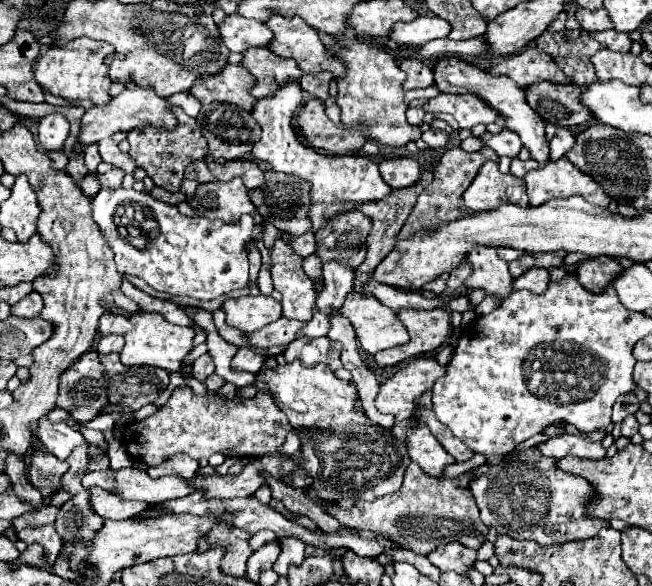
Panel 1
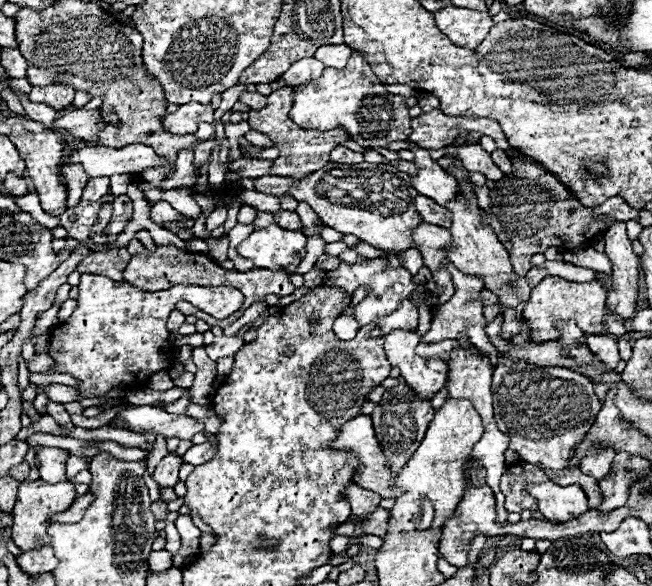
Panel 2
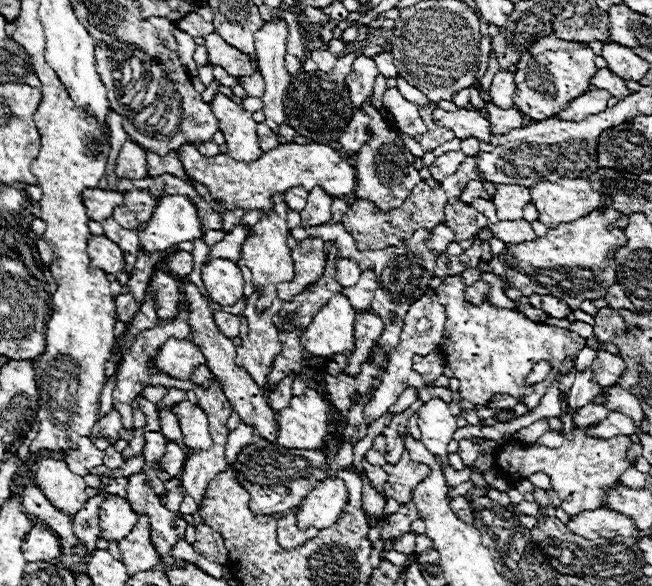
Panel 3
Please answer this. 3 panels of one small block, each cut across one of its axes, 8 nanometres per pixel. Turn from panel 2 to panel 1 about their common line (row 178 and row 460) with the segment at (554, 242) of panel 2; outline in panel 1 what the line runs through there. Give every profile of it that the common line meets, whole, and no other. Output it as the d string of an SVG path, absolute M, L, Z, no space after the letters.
M512 450L502 464L490 466L488 472L470 482L470 490L480 508L486 526L496 528L516 540L532 540L538 546L554 546L594 538L600 528L610 526L608 520L588 516L588 502L596 498L596 490L580 476L570 476L558 468L558 460L546 458L540 450Z

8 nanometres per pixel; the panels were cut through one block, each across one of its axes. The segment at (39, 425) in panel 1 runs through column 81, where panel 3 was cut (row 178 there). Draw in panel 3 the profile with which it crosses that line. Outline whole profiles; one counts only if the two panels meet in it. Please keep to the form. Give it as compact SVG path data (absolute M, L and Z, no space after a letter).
M456 150L456 152L448 152L448 154L442 154L434 160L434 164L430 166L430 174L436 182L442 182L446 176L454 174L458 170L458 166L464 162L466 154L462 150Z

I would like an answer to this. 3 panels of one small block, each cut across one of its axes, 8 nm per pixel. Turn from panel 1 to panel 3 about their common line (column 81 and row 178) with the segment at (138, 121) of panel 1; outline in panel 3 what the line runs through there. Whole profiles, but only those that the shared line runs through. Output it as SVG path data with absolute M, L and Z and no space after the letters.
M126 140L120 148L120 156L118 156L118 164L116 164L116 174L120 178L146 178L146 150L142 146L138 146L132 140Z

